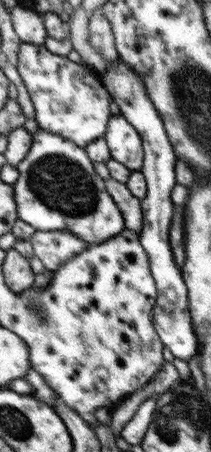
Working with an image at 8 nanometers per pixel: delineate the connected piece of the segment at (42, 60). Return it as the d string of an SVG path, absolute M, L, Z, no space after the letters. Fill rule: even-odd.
M21 43L18 52L18 73L22 77L24 86L29 92L35 119L38 127L51 134L58 134L70 140L83 149L91 142L105 136L110 117L110 102L112 100L107 88L103 85L101 76L92 73L86 66L71 62L67 57L57 56L49 52L44 45Z

